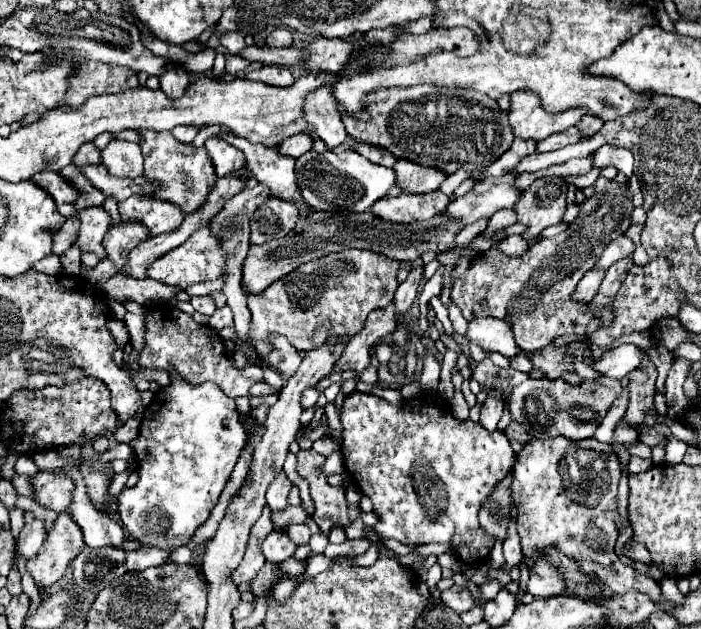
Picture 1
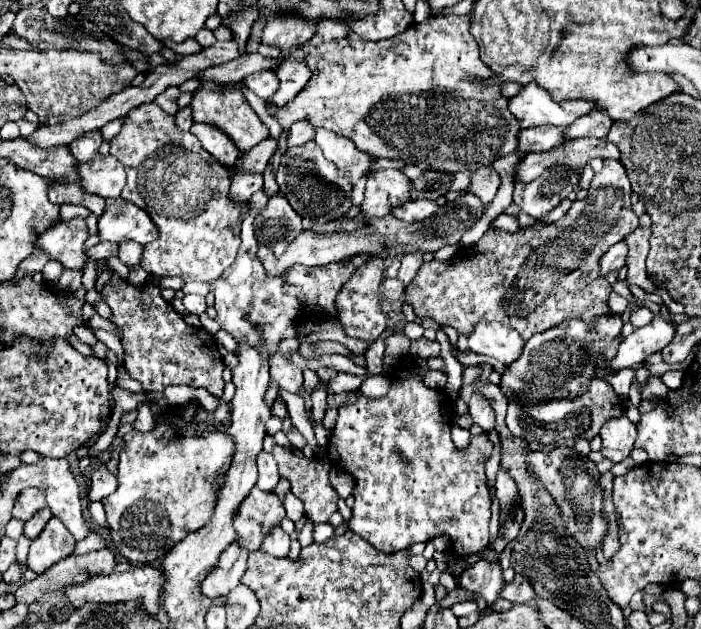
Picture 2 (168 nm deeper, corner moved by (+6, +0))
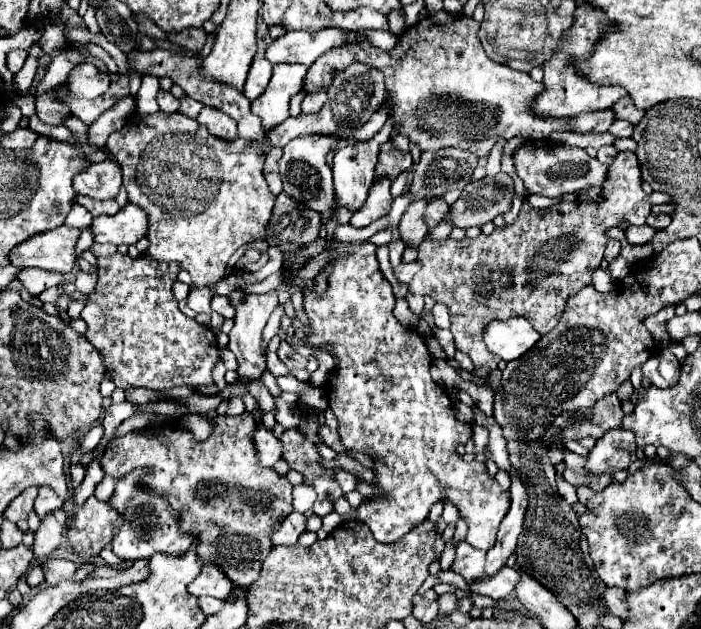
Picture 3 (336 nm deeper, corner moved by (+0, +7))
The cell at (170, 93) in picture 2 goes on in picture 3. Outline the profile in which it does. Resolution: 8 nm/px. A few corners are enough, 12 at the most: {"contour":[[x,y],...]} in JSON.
{"contour":[[158,91],[158,105],[166,113],[174,113],[180,101],[170,91]]}

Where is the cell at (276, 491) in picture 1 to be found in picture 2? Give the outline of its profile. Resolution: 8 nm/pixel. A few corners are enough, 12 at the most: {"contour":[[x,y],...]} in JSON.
{"contour":[[272,454],[256,456],[258,488],[272,492],[278,484],[278,466]]}

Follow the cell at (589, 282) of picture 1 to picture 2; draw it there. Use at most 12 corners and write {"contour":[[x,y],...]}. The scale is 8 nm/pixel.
{"contour":[[626,242],[614,244],[600,260],[602,276],[626,264]]}

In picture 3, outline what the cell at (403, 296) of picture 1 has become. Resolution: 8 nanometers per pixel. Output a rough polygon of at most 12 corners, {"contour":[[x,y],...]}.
{"contour":[[426,199],[414,201],[400,219],[406,247],[418,249],[428,235]]}

